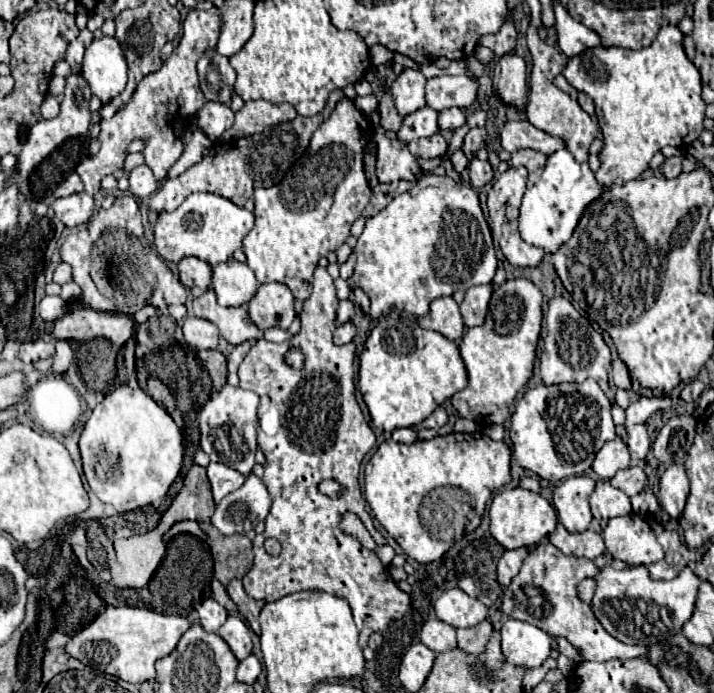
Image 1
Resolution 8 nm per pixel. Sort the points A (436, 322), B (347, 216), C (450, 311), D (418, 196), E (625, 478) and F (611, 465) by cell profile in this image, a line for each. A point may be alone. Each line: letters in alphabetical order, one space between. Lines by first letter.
A C
B
D
E
F

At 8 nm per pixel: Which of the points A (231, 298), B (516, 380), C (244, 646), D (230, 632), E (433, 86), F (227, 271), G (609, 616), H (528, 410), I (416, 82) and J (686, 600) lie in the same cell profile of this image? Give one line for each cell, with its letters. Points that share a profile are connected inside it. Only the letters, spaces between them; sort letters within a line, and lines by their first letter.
A F
B
C D
E
G J
H
I

